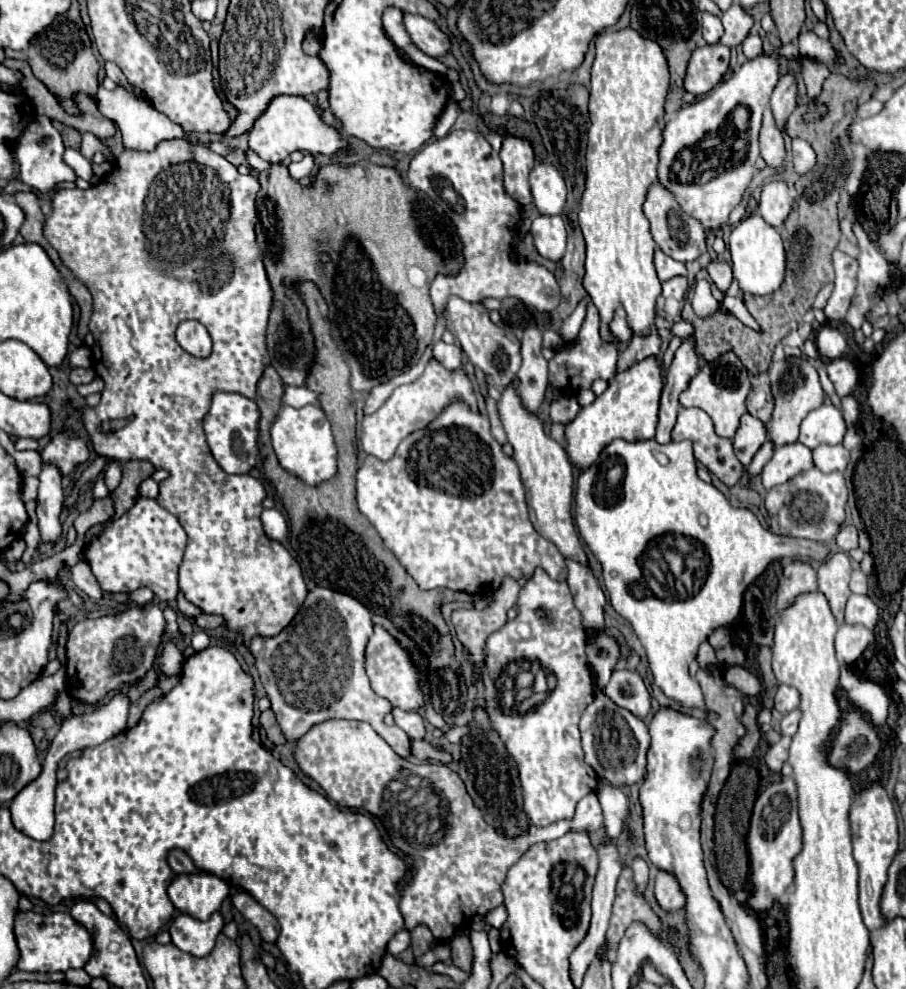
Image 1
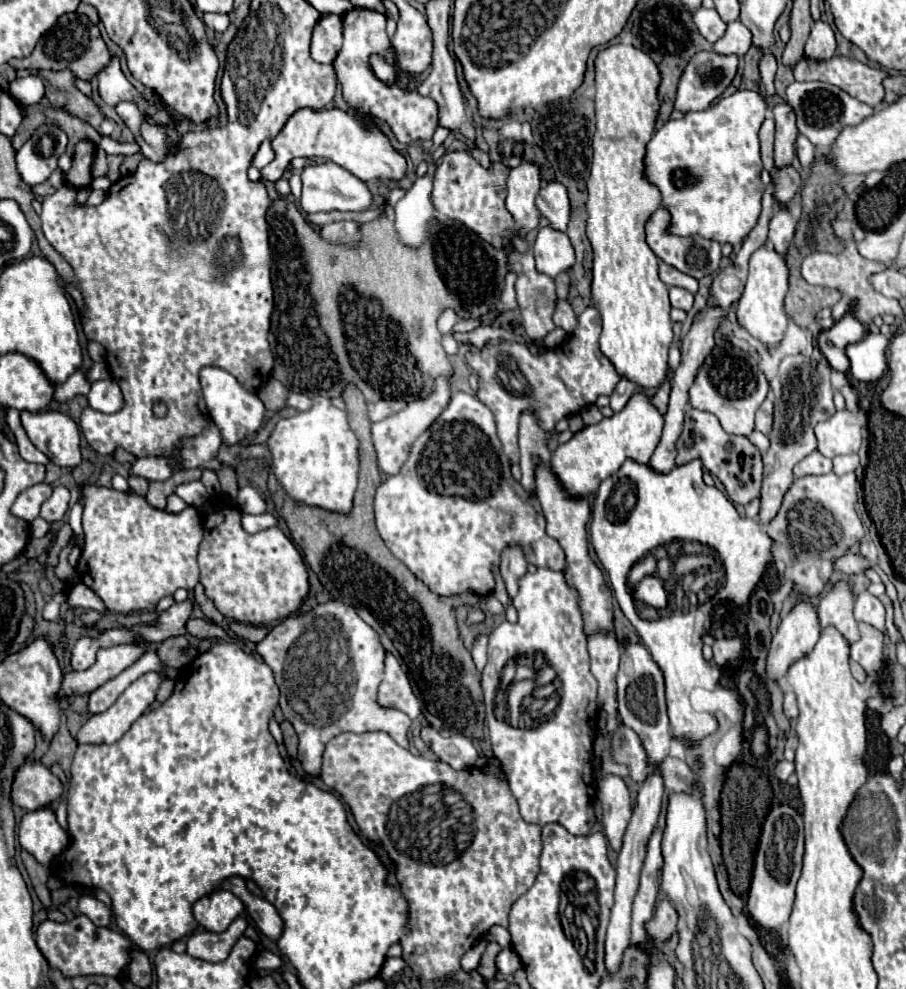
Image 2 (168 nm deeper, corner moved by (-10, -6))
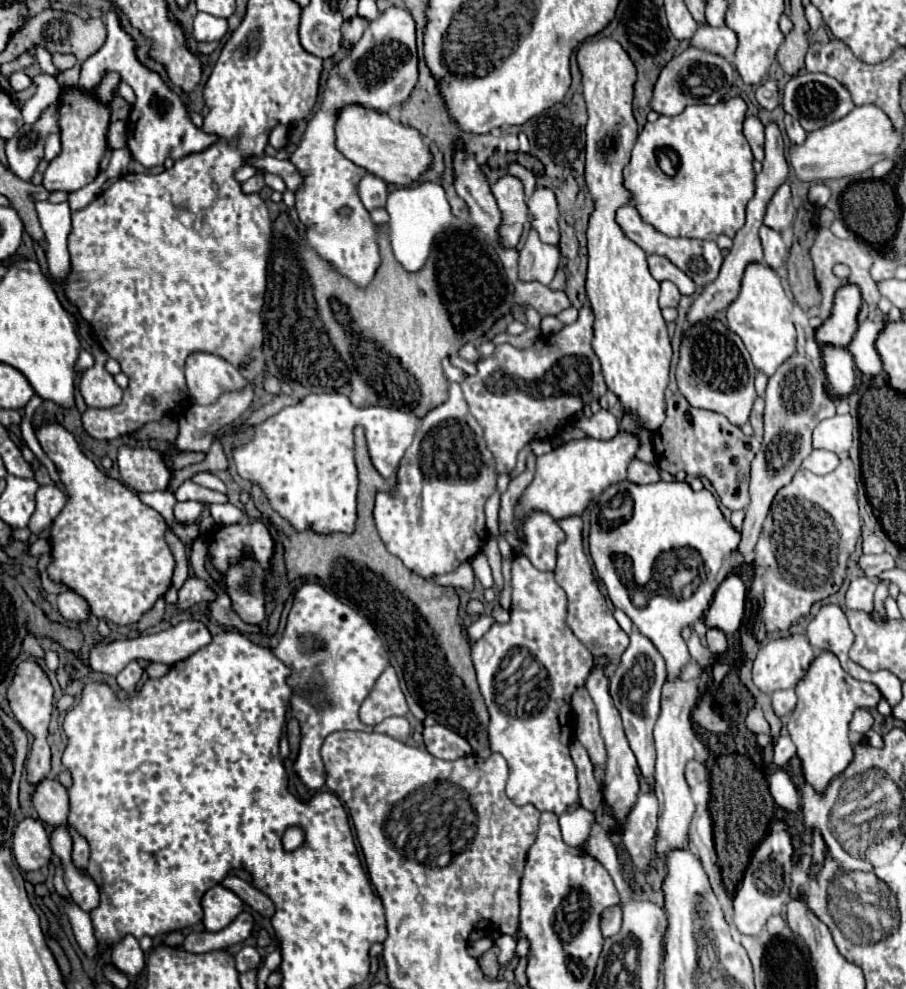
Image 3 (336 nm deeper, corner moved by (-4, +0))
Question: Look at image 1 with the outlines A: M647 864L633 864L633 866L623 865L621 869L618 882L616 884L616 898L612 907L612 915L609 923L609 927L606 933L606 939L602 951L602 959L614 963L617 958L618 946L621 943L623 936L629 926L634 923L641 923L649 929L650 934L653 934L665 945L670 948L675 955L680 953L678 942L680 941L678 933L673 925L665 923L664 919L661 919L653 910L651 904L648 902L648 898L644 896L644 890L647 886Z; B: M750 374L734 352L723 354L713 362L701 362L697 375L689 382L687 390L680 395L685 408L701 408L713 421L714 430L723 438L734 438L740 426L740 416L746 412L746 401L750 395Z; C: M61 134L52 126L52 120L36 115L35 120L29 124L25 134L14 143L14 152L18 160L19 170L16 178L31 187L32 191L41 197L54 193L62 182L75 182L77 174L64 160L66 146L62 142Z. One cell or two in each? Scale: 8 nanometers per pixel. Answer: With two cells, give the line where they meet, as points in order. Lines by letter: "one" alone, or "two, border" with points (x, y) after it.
A: two, border (629, 867), (632, 869), (636, 890), (643, 893)
B: one
C: one

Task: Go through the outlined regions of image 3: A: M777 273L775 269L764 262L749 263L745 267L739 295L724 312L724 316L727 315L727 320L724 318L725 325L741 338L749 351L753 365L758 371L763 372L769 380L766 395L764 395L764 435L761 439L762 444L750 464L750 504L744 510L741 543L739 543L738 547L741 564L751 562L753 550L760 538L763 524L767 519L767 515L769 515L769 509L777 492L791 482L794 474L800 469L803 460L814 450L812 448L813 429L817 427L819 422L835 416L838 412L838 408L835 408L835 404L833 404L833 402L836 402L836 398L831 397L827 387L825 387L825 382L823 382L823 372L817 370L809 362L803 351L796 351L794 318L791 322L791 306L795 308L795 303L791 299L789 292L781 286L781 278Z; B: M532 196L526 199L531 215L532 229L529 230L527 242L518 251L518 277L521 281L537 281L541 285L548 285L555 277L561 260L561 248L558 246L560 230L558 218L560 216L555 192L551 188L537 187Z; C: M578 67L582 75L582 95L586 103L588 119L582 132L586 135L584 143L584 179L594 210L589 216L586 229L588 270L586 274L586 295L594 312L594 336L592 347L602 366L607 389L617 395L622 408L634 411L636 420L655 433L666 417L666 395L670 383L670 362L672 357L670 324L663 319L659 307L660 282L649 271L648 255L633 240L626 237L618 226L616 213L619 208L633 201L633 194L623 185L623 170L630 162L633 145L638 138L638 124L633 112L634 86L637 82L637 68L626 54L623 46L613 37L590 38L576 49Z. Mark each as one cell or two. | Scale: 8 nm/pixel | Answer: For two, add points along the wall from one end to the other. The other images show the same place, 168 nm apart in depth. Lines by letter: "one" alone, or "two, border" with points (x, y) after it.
A: two, border (797, 352), (788, 357), (768, 377)
B: two, border (532, 229), (536, 231), (543, 241), (557, 245)
C: one

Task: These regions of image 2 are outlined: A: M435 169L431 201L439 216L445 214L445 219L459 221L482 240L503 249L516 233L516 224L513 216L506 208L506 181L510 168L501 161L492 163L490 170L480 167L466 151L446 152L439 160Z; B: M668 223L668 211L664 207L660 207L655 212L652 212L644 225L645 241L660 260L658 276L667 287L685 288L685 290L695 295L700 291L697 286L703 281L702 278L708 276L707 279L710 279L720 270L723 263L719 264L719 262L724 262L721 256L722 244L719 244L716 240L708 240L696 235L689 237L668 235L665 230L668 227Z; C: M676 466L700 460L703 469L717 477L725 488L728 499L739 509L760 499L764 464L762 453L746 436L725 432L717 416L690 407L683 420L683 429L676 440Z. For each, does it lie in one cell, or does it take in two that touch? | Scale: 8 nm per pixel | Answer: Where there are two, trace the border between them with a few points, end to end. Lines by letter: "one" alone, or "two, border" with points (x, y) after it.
A: one
B: two, border (660, 261), (664, 261), (691, 275), (699, 282)
C: one

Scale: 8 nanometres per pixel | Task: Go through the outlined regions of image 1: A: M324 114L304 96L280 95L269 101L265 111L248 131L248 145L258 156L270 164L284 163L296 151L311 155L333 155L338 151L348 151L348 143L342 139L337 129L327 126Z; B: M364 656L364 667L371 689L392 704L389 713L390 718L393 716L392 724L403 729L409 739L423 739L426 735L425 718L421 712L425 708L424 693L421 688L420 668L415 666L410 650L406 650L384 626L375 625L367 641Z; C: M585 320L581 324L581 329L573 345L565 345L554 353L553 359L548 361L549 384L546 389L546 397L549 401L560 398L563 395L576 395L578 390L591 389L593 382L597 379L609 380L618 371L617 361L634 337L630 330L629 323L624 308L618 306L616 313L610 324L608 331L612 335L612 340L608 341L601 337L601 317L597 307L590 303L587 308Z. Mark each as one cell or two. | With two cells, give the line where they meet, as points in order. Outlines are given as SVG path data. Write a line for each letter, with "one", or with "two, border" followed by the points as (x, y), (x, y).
A: one
B: two, border (392, 707), (398, 706), (405, 710), (420, 711)
C: one

